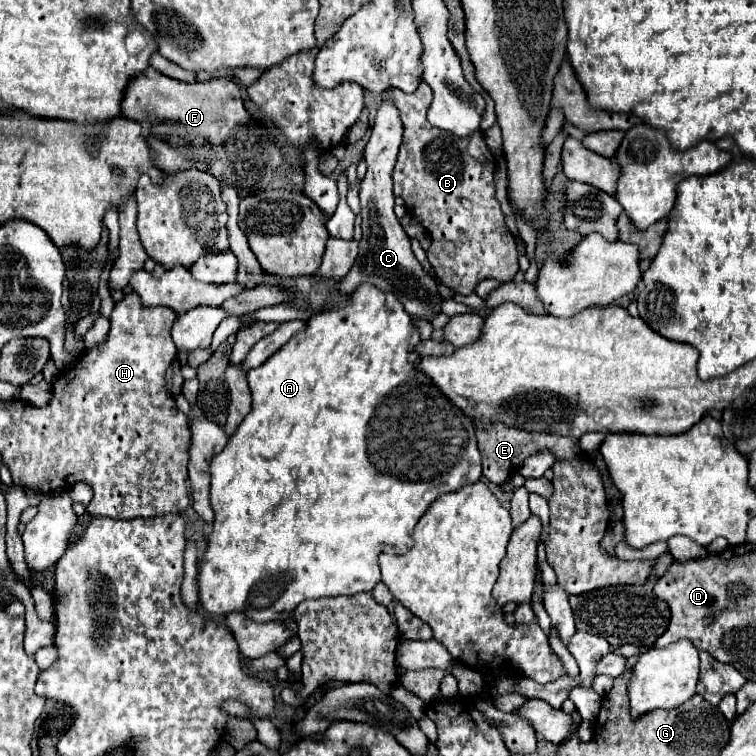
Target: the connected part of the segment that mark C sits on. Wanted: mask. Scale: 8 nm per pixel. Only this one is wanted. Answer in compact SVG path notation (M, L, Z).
M382 99L370 141L364 149L364 159L368 163L368 173L360 183L360 227L362 227L362 241L360 241L360 255L352 267L352 271L340 281L340 291L352 293L354 287L364 283L374 285L382 291L396 295L396 299L404 305L406 313L430 319L434 313L440 313L440 297L436 283L424 273L422 265L414 257L410 249L410 237L404 233L398 217L394 215L394 193L392 193L392 169L396 163L398 147L402 143L402 123L400 113L392 99Z

